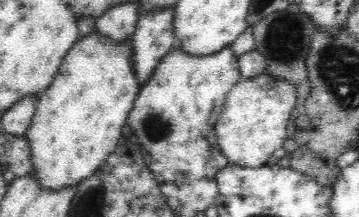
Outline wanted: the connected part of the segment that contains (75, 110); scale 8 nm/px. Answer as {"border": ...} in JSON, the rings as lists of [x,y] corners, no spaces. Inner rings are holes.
{"border":[[[95,30],[79,37],[66,53],[52,83],[40,93],[32,123],[25,134],[31,145],[33,175],[37,175],[37,181],[49,189],[79,184],[97,170],[105,157],[117,146],[121,130],[126,125],[142,87],[135,75],[131,37],[113,40],[109,35]]]}

